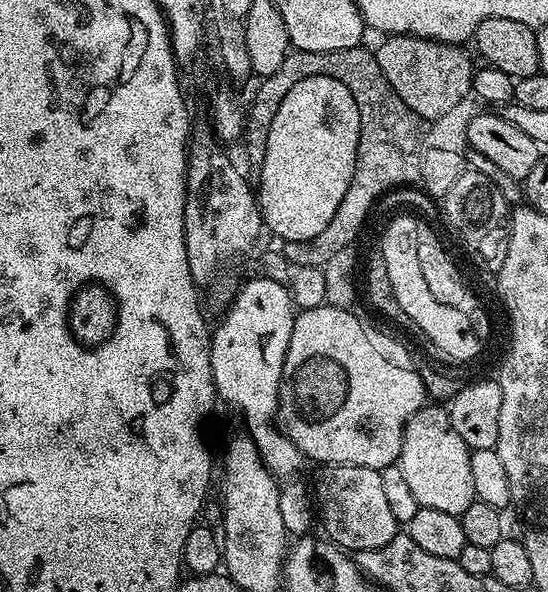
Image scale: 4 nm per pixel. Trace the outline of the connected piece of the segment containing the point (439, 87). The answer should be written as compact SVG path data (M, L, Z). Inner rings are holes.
M392 34L382 39L379 47L374 47L373 53L377 64L381 64L381 72L385 80L401 96L401 100L420 120L427 118L443 118L451 114L463 102L463 97L471 94L471 76L473 65L471 58L463 51L462 45L454 42L434 42L431 38L414 38L412 34Z

